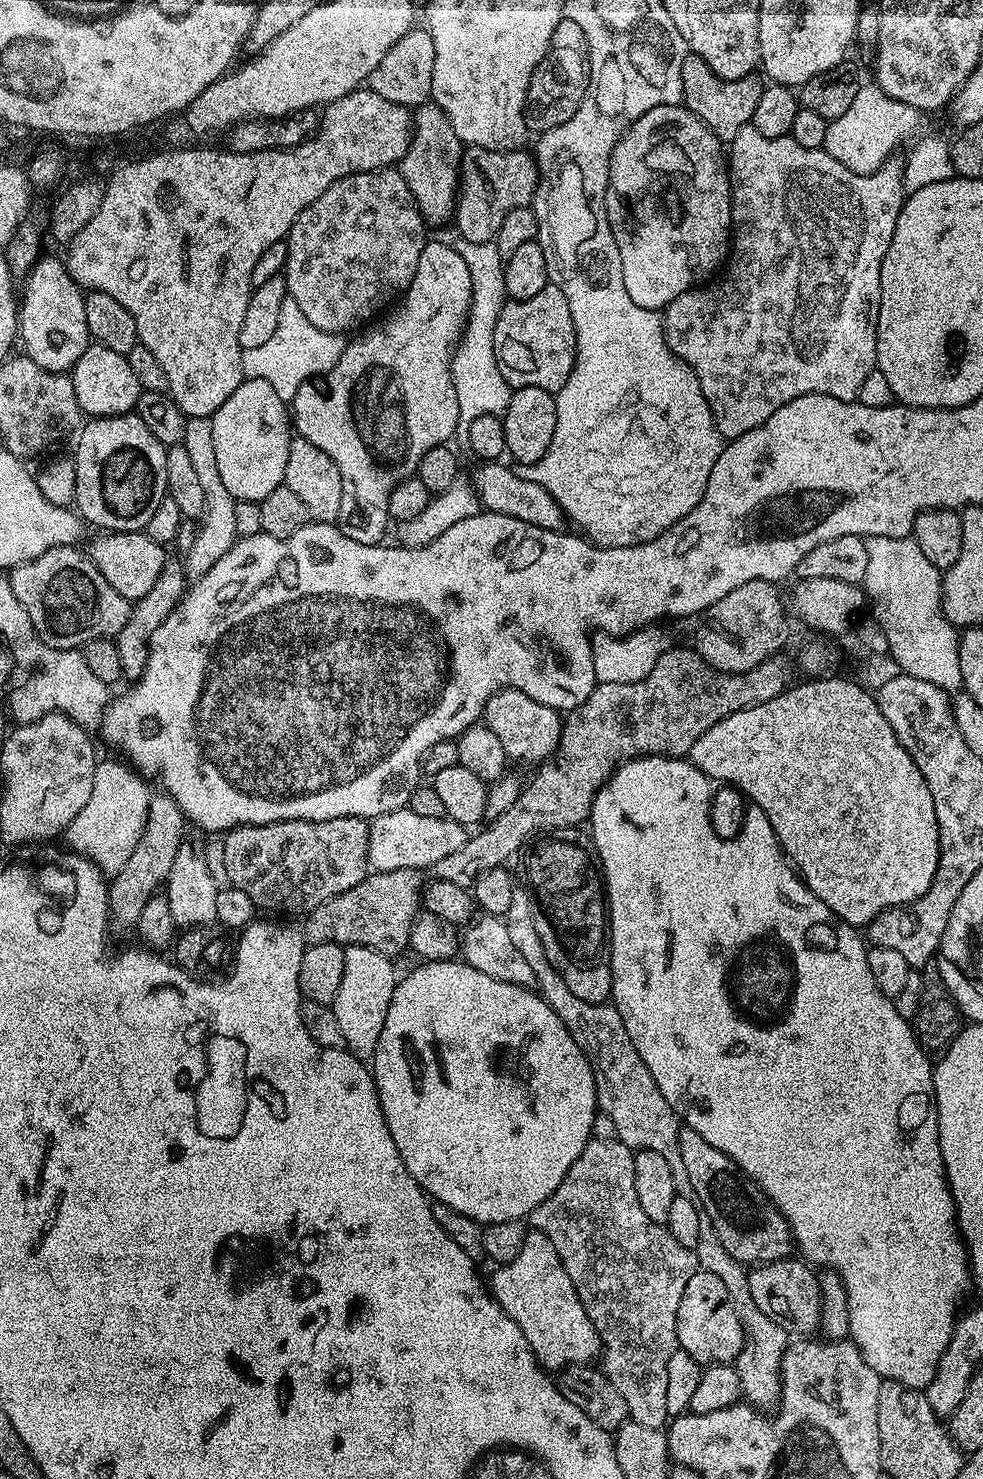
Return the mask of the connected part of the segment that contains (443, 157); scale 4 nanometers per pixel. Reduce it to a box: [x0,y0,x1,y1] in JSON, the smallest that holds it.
[398,102,462,225]

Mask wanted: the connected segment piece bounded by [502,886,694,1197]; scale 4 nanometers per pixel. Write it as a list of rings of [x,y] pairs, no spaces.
[[[517,886],[514,899],[510,902],[510,910],[502,917],[510,930],[510,938],[515,948],[521,952],[522,958],[534,970],[535,987],[544,1001],[562,1018],[562,1026],[570,1030],[570,1038],[578,1042],[582,1054],[590,1062],[594,1070],[596,1083],[596,1107],[604,1118],[614,1122],[617,1130],[616,1139],[633,1150],[654,1150],[662,1154],[666,1162],[670,1162],[670,1170],[674,1174],[676,1195],[694,1197],[694,1186],[690,1186],[686,1166],[682,1166],[682,1154],[678,1154],[678,1134],[682,1127],[675,1110],[662,1098],[662,1090],[658,1090],[658,1082],[650,1078],[650,1070],[646,1070],[646,1062],[638,1058],[638,1050],[634,1050],[634,1042],[630,1042],[630,1034],[626,1034],[626,1026],[622,1026],[622,1014],[611,1003],[591,1004],[582,1002],[570,991],[570,986],[562,982],[558,970],[546,958],[546,950],[542,946],[542,938],[538,938],[538,930],[534,930],[534,910],[530,910],[527,891]]]

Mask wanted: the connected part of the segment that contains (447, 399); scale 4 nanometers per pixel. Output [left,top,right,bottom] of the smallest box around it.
[290,239,470,544]

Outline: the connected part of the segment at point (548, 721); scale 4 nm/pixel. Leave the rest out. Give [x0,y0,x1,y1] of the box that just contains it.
[483,688,561,762]

